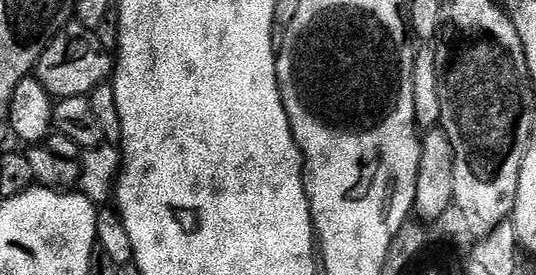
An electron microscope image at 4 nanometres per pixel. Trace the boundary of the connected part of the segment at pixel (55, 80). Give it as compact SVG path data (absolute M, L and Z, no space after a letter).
M69 23L48 44L34 70L34 76L53 99L88 97L99 85L107 82L113 73L114 57L109 46L103 45L93 30L79 23Z

